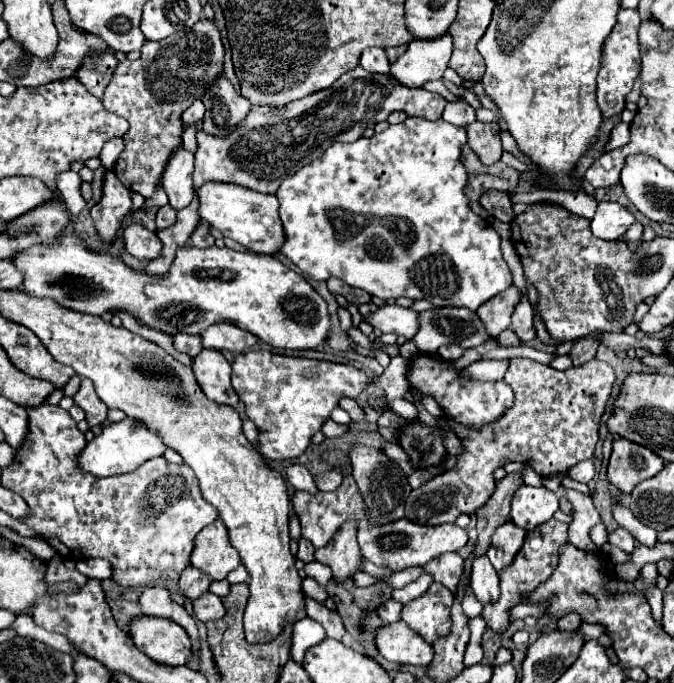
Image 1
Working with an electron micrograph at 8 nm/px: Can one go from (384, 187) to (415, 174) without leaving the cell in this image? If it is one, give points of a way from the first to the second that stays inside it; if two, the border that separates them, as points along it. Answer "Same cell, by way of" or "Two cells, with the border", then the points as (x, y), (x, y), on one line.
Same cell, by way of (401, 186)

